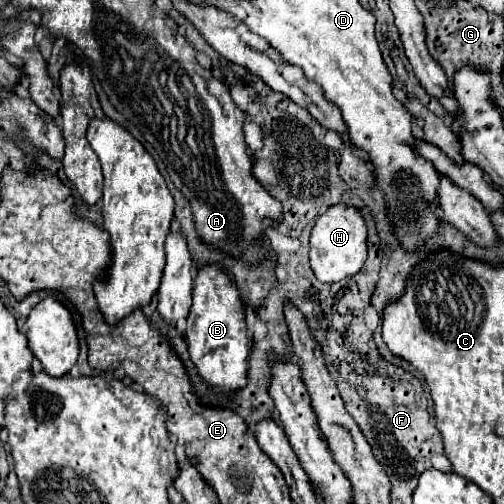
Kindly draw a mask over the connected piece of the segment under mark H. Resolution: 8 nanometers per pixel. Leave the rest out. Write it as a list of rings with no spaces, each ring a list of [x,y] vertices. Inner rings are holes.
[[[332,205],[318,217],[310,235],[310,265],[318,281],[336,283],[356,275],[366,261],[366,223],[358,209],[348,205]]]

